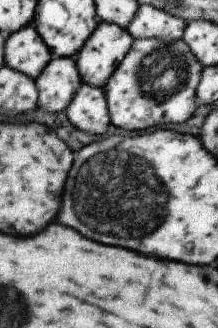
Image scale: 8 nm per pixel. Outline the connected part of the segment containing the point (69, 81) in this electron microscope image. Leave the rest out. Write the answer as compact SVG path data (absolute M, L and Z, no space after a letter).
M53 57L35 79L38 106L47 112L63 112L82 85L74 57Z

